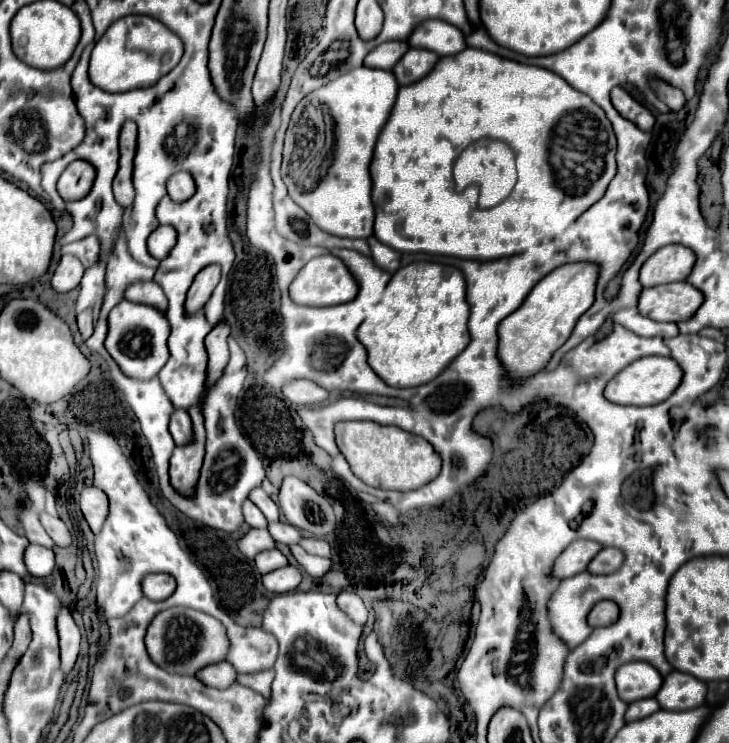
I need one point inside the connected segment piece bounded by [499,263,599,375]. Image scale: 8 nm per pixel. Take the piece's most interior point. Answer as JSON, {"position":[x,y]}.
{"position":[527,339]}

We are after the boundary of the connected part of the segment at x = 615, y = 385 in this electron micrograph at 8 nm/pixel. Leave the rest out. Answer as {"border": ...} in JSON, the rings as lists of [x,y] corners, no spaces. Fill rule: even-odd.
{"border":[[[641,357],[619,371],[605,387],[605,397],[617,405],[657,405],[669,399],[681,385],[683,369],[671,357]]]}

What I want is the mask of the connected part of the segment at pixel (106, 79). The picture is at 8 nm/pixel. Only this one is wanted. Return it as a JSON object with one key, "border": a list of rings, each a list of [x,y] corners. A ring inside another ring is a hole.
{"border":[[[127,15],[113,23],[113,27],[109,27],[109,31],[97,41],[89,61],[89,79],[93,85],[109,93],[143,89],[165,77],[181,57],[183,41],[159,19],[149,15]]]}

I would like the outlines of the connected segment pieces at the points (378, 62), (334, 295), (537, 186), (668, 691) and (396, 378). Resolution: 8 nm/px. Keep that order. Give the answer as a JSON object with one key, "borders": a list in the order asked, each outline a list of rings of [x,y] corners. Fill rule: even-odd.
{"borders":[[[[387,41],[375,47],[367,57],[365,57],[365,67],[375,67],[375,69],[393,69],[395,63],[409,51],[407,41]]],[[[321,255],[311,259],[295,277],[295,281],[289,287],[289,295],[297,305],[309,305],[309,307],[327,307],[327,305],[339,305],[349,303],[355,299],[359,291],[359,285],[351,271],[345,267],[345,263],[339,257],[333,255]]],[[[467,47],[457,55],[441,57],[425,79],[399,89],[371,161],[373,205],[377,205],[375,237],[401,253],[433,253],[475,261],[519,255],[521,251],[551,241],[605,195],[609,181],[617,175],[615,153],[617,139],[611,121],[591,97],[573,89],[549,69],[523,65]],[[485,137],[503,141],[513,149],[519,173],[511,195],[491,209],[477,207],[475,189],[465,193],[453,189],[455,159],[467,145]]],[[[671,671],[665,677],[655,697],[661,703],[661,709],[685,711],[685,709],[701,707],[705,703],[705,695],[707,695],[707,685],[703,681],[695,679],[689,673]]],[[[429,261],[411,263],[401,267],[387,283],[381,301],[375,311],[359,325],[357,337],[369,353],[369,365],[373,371],[391,387],[417,387],[433,381],[449,363],[469,345],[469,305],[465,301],[465,279],[463,273],[451,265],[439,265]]]]}

